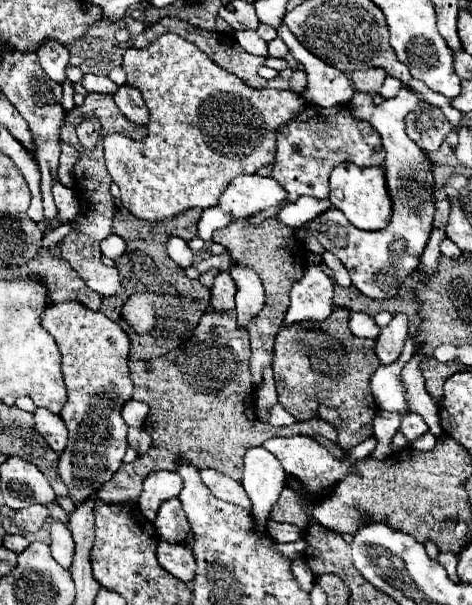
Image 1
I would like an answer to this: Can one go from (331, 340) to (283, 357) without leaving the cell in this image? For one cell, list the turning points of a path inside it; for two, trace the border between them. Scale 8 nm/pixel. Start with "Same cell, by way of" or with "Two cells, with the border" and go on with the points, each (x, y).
Same cell, by way of (307, 351)

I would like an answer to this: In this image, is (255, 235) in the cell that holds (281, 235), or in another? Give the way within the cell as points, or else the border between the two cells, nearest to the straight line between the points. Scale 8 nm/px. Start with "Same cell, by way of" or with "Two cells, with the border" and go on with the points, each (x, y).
Same cell, by way of (268, 229)

